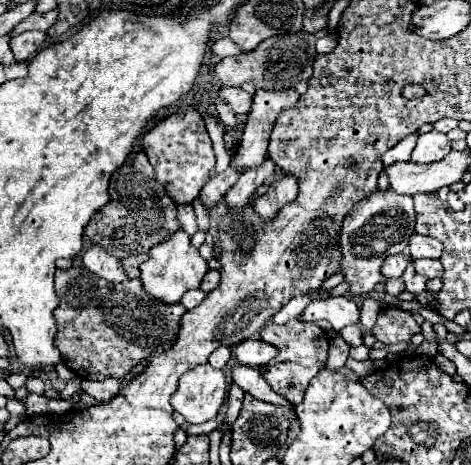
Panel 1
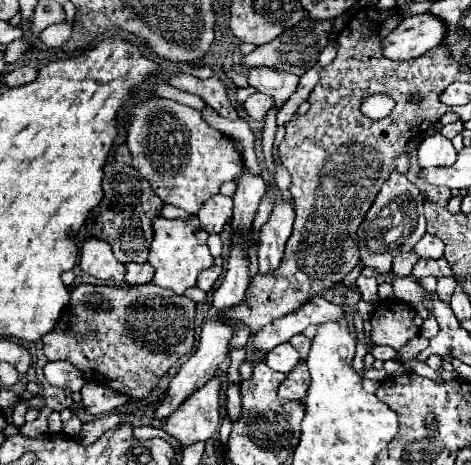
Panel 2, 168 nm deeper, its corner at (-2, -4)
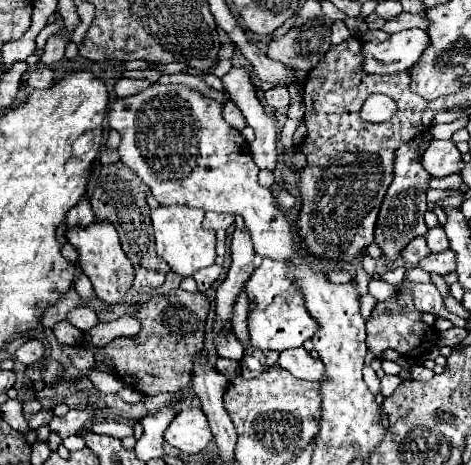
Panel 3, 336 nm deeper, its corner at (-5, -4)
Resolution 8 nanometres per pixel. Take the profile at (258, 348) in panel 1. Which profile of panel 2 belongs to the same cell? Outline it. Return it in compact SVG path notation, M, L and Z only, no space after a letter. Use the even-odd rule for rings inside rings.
M290 344L276 346L266 354L266 364L282 374L288 374L294 366L298 366L298 362L302 362L302 356Z

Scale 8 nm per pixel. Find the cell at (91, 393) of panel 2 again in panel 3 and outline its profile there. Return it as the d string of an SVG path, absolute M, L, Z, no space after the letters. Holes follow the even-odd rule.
M69 410L65 416L55 416L49 422L49 428L53 432L59 432L61 438L75 434L79 428L85 426L87 420L91 420L97 414L97 410Z

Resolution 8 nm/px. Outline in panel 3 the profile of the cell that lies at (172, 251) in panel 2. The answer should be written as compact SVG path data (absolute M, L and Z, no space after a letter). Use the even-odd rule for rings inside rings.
M159 206L151 210L151 222L155 228L155 242L157 242L157 256L167 262L169 270L179 278L191 278L197 270L211 266L217 258L215 254L215 232L203 230L201 210L189 206Z

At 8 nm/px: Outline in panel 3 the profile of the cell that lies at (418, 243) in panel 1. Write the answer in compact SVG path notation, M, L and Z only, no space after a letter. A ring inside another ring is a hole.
M441 226L431 228L431 230L427 232L425 240L427 240L427 246L429 246L429 250L431 250L433 254L439 254L439 252L449 250L449 240L447 240L447 236L445 236L445 232L443 232Z

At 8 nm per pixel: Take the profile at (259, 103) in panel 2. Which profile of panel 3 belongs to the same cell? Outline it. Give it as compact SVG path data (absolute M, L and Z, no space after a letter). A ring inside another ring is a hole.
M277 86L277 88L267 90L267 92L263 94L263 100L265 100L265 104L271 106L273 110L279 110L279 108L289 106L289 92L287 92L287 88Z

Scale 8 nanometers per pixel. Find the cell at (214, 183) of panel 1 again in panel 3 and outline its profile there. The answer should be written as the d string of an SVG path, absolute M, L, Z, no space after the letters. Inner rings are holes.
M207 212L203 226L209 230L227 230L231 224L235 222L235 218L231 214L219 214L219 212Z

